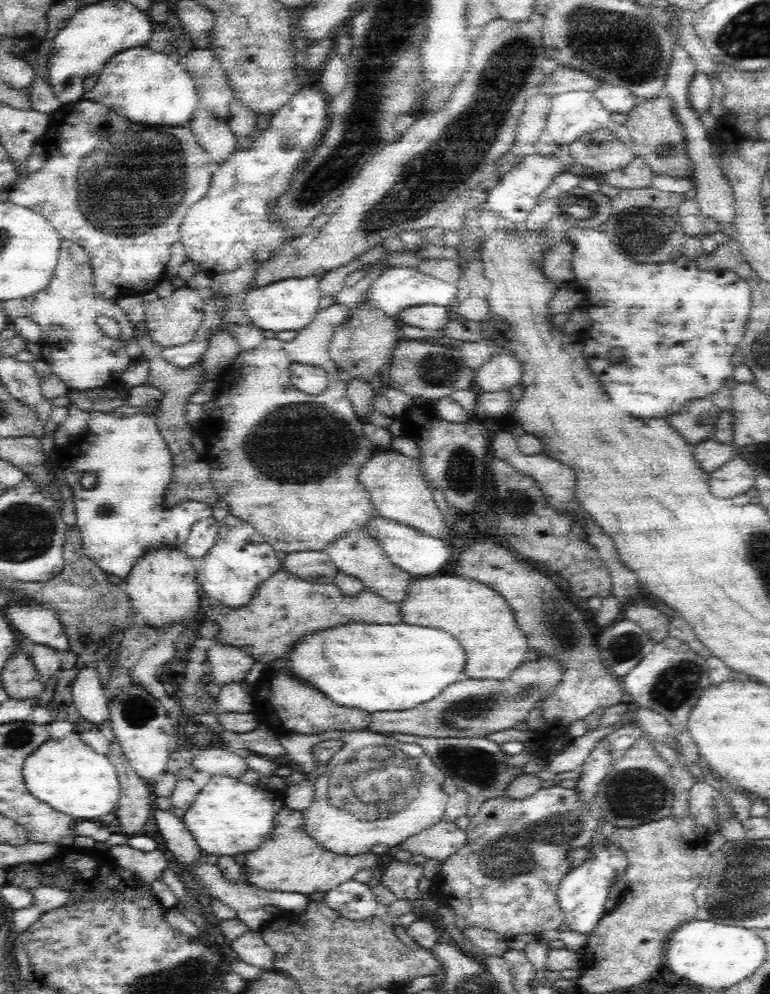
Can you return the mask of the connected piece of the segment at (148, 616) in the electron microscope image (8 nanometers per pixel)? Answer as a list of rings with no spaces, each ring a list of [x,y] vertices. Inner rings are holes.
[[[174,548],[150,550],[129,572],[125,594],[131,599],[133,610],[144,618],[144,624],[154,629],[166,630],[177,622],[188,626],[194,622],[201,601],[196,563],[182,550]]]

